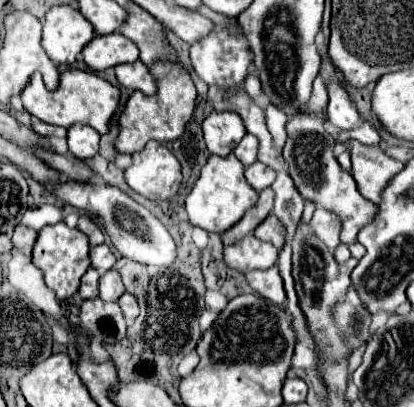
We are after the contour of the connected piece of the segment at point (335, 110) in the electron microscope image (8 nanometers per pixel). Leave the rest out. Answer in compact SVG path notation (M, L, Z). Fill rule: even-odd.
M332 84L328 86L328 96L330 96L326 106L328 120L342 130L352 130L360 122L360 114L352 100L348 98L346 90L340 84Z

